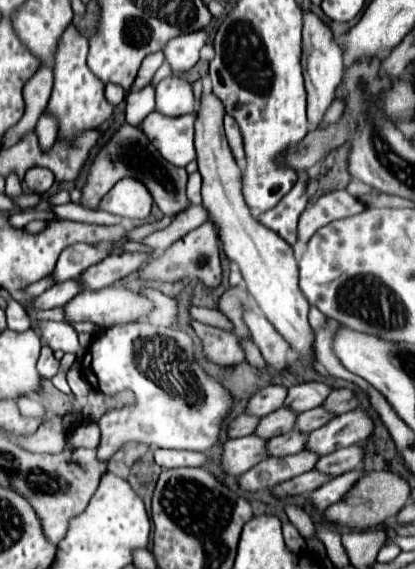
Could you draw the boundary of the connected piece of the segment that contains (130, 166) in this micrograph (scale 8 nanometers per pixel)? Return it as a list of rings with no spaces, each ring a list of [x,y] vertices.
[[[123,121],[119,125],[119,129],[99,147],[99,151],[89,167],[89,173],[87,173],[87,181],[85,181],[83,195],[81,195],[81,205],[87,209],[97,209],[101,199],[107,195],[107,191],[119,179],[125,179],[125,177],[133,177],[133,179],[141,181],[151,191],[153,201],[165,215],[177,215],[189,207],[189,201],[185,197],[187,171],[183,167],[175,167],[175,165],[167,163],[159,155],[159,151],[149,143],[145,131],[141,127],[129,125],[127,121]]]

